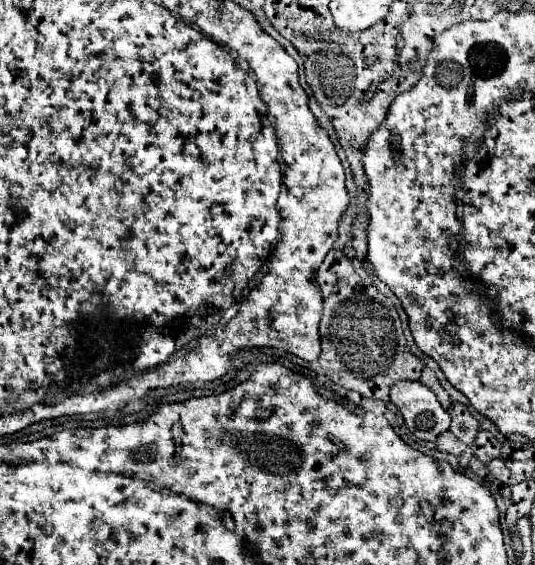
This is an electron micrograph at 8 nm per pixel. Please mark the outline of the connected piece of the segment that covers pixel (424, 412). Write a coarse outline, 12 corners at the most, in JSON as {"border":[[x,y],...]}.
{"border":[[396,382],[390,402],[420,440],[450,428],[450,414],[422,382]]}

